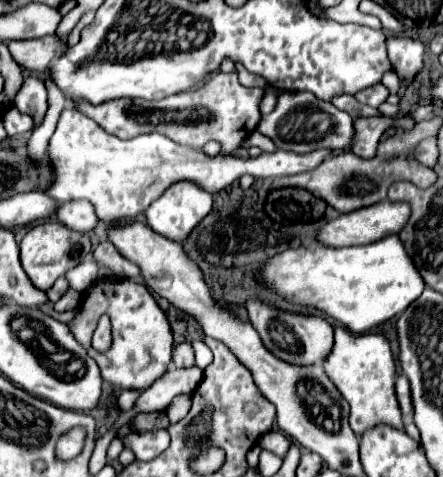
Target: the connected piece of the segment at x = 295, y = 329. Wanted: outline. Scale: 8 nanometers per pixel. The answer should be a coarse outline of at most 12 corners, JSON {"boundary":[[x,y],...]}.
{"boundary":[[246,302],[264,346],[290,364],[316,364],[332,326],[316,314]]}

